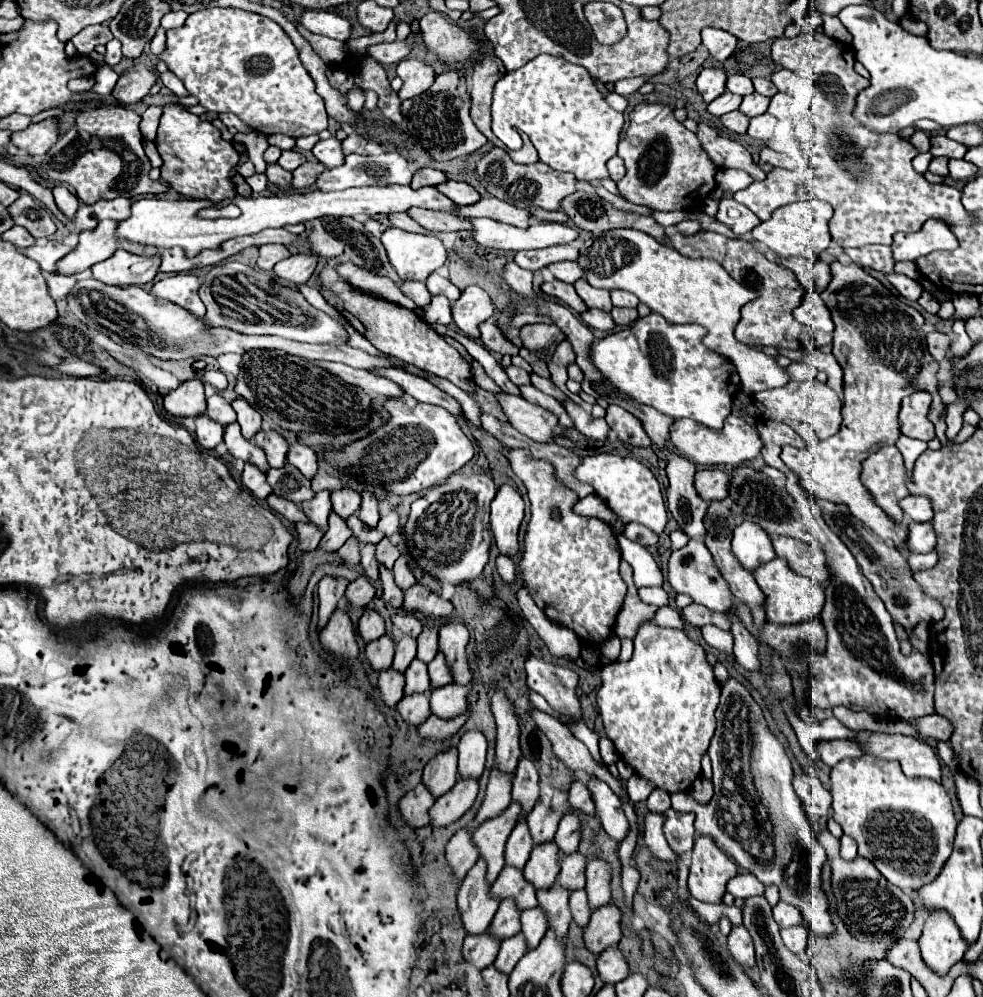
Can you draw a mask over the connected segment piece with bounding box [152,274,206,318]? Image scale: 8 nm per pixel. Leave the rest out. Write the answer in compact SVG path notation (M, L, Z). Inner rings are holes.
M176 274L170 278L164 278L152 286L152 294L164 300L170 300L174 304L180 304L182 308L190 310L194 316L202 318L206 308L198 296L202 280L194 274Z

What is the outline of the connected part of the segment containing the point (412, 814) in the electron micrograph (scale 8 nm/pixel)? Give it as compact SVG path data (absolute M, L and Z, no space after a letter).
M418 784L412 792L408 792L400 800L400 812L410 826L428 826L430 824L428 810L432 808L434 802L436 798L432 796L432 792L424 784Z

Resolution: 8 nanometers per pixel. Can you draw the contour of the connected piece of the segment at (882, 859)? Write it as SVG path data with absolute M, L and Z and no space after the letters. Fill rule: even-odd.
M874 756L840 760L830 772L830 782L834 820L842 826L844 834L858 842L858 856L868 858L890 884L904 890L918 890L940 874L940 868L952 854L952 842L956 836L952 802L942 784L934 784L928 778L906 778L896 760L880 760Z

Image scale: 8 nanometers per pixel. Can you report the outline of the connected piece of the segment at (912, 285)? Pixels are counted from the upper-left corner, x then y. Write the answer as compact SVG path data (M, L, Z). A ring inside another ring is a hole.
M888 274L886 276L888 278L888 282L906 298L906 300L918 300L920 298L920 294L922 294L922 286L916 282L916 280L912 280L912 278L908 278L908 276L902 276L902 274Z

